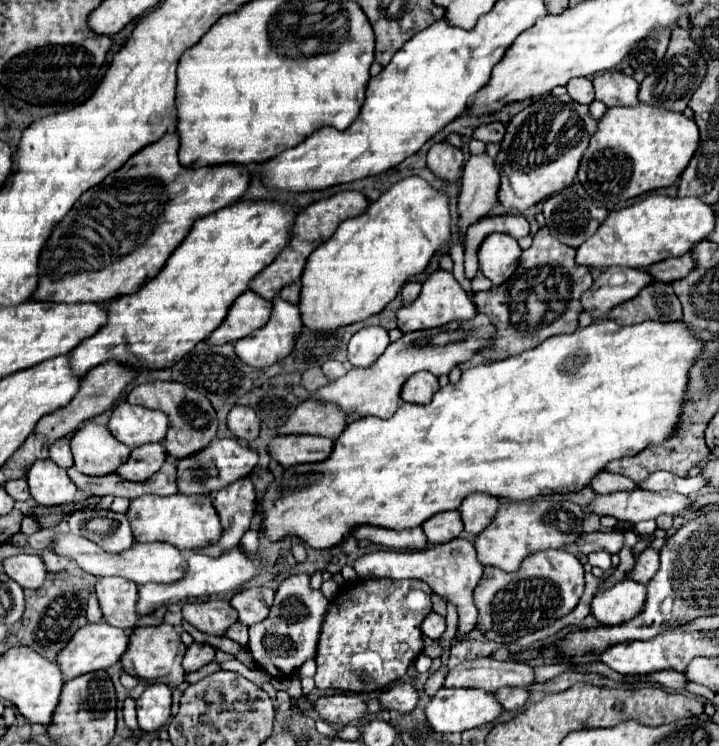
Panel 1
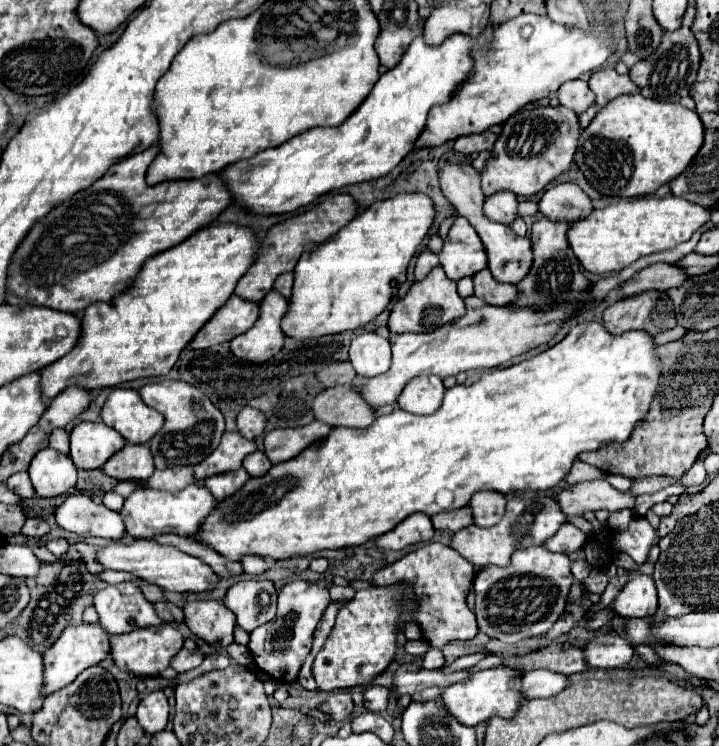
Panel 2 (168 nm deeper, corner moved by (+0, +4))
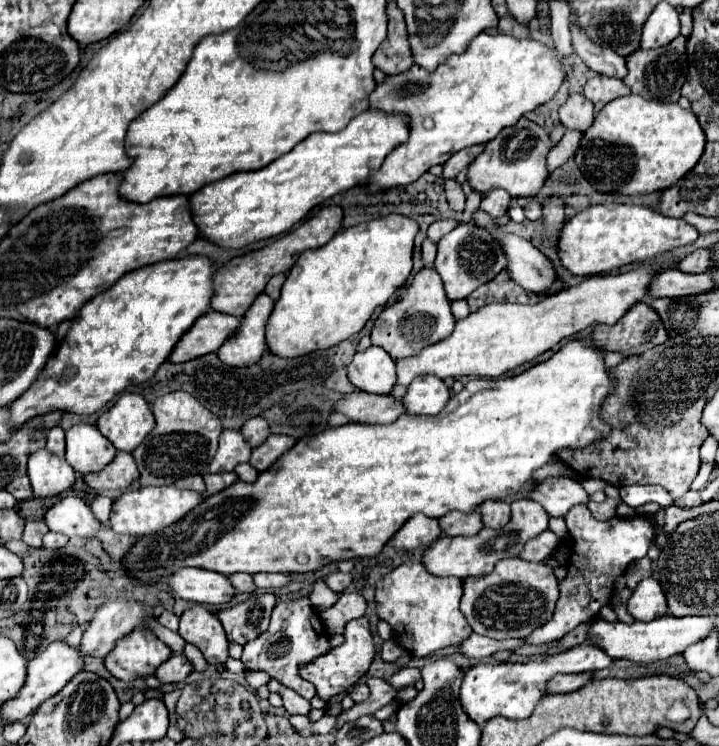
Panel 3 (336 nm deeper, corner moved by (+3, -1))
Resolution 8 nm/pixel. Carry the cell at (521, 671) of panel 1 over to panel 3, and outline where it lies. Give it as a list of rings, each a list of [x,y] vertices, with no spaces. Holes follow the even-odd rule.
[[[368,679],[366,683],[370,687],[370,699],[366,703],[354,705],[348,711],[342,711],[342,715],[336,723],[336,729],[340,729],[340,725],[344,725],[348,721],[356,721],[362,715],[372,715],[376,709],[392,703],[398,697],[398,689],[394,685],[390,685],[386,679]]]

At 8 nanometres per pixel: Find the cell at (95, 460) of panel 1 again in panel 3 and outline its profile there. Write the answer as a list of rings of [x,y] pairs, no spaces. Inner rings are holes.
[[[78,423],[66,431],[66,461],[80,475],[104,469],[116,455],[116,447],[96,425]]]

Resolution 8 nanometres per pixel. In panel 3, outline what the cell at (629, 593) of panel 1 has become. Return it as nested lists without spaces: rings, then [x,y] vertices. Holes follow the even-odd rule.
[[[648,577],[638,583],[636,591],[628,599],[628,613],[636,621],[652,621],[668,613],[664,593],[654,577]]]

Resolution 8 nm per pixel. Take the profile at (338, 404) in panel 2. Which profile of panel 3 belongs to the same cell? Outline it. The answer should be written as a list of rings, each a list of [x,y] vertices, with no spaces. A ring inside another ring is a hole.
[[[354,391],[350,395],[344,395],[336,405],[336,413],[344,413],[354,423],[366,423],[366,425],[380,425],[380,423],[392,423],[402,413],[402,401],[394,401],[390,395],[372,395],[366,391]]]

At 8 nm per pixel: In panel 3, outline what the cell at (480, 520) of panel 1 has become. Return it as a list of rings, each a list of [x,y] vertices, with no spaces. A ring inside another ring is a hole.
[[[484,501],[478,507],[484,527],[500,529],[510,521],[510,505],[506,501]]]

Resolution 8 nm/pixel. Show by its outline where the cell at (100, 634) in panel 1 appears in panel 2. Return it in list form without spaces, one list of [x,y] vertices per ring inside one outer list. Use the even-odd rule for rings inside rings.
[[[81,624],[81,626],[69,626],[63,630],[63,636],[59,636],[59,640],[55,640],[55,644],[51,644],[51,648],[47,648],[47,652],[43,652],[43,696],[53,694],[55,690],[61,690],[63,686],[67,686],[69,682],[73,682],[83,670],[87,670],[89,666],[99,664],[105,656],[109,654],[109,634],[99,628],[99,624]]]

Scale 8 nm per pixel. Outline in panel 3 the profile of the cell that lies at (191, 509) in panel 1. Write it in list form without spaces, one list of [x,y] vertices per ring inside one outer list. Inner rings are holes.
[[[164,485],[164,487],[140,487],[134,491],[126,491],[120,495],[114,505],[112,505],[112,515],[110,515],[110,525],[114,533],[124,533],[132,537],[144,537],[144,535],[154,535],[160,533],[164,527],[174,525],[176,521],[184,519],[194,507],[198,507],[204,501],[204,497],[196,491],[182,491],[176,489],[174,485]]]

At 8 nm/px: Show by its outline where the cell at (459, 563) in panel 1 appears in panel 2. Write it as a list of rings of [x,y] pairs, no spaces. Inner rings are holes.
[[[431,542],[417,548],[415,552],[409,552],[395,564],[381,568],[379,572],[375,572],[373,580],[385,584],[409,584],[419,600],[419,612],[413,614],[413,620],[419,624],[423,640],[431,648],[441,648],[455,640],[471,640],[477,634],[475,616],[467,606],[467,592],[473,584],[473,576],[473,566],[465,558],[461,558],[453,548]]]

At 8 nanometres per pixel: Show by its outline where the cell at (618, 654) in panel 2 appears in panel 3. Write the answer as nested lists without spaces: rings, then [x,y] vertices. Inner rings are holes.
[[[578,645],[564,653],[546,657],[546,659],[532,659],[524,663],[482,663],[464,673],[462,687],[460,687],[460,703],[466,715],[478,723],[484,725],[492,717],[506,717],[512,721],[520,721],[532,715],[536,703],[544,695],[546,681],[556,673],[586,673],[596,671],[612,665],[612,657],[606,655],[598,645]]]

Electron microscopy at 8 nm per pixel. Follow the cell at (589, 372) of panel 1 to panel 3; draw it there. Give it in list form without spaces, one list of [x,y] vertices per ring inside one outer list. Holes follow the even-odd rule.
[[[572,339],[568,341],[560,351],[556,351],[548,361],[542,361],[530,369],[526,369],[520,375],[514,377],[506,377],[506,379],[484,379],[480,381],[470,381],[466,383],[466,387],[452,395],[448,405],[434,417],[426,417],[426,415],[400,415],[394,423],[388,425],[360,425],[360,423],[346,423],[340,427],[328,427],[322,433],[314,435],[308,443],[306,449],[302,453],[298,453],[296,457],[296,447],[292,447],[292,451],[288,451],[284,457],[280,457],[280,461],[276,461],[276,465],[272,465],[272,469],[266,469],[260,473],[260,477],[254,483],[246,483],[246,481],[236,481],[236,485],[230,485],[228,489],[224,489],[224,493],[216,493],[212,497],[206,497],[192,513],[188,513],[188,517],[184,517],[184,521],[178,521],[176,525],[170,525],[168,529],[164,529],[164,533],[156,533],[152,537],[140,537],[138,543],[134,545],[132,553],[128,553],[130,561],[126,563],[126,567],[132,571],[132,575],[136,575],[142,581],[156,581],[158,577],[166,577],[168,573],[174,573],[176,569],[182,567],[200,567],[200,569],[210,569],[210,571],[218,571],[222,575],[230,575],[230,573],[260,573],[260,571],[268,571],[268,573],[306,573],[306,571],[316,571],[320,567],[326,565],[326,561],[342,561],[342,559],[354,559],[354,557],[374,557],[382,551],[382,547],[386,545],[386,541],[414,515],[414,513],[424,513],[428,517],[442,517],[448,511],[474,511],[482,501],[488,499],[506,499],[512,497],[516,493],[520,493],[526,485],[532,485],[532,473],[542,467],[548,465],[552,461],[556,461],[556,451],[560,449],[576,449],[576,447],[588,447],[588,445],[596,445],[598,441],[606,439],[610,435],[610,425],[600,417],[600,409],[604,399],[614,391],[614,381],[610,375],[610,369],[604,363],[604,349],[596,347],[590,339]]]

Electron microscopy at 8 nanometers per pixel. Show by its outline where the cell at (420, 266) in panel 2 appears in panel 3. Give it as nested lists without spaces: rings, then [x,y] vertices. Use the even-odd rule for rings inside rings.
[[[424,239],[424,243],[422,243],[424,267],[432,267],[434,265],[434,257],[436,257],[436,243],[432,243],[430,239]]]

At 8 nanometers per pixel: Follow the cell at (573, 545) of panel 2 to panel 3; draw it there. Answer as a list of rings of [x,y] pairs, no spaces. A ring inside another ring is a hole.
[[[544,531],[540,537],[528,541],[528,545],[524,547],[524,551],[520,553],[520,559],[526,561],[546,561],[550,559],[560,547],[560,539],[556,533],[552,531]]]

